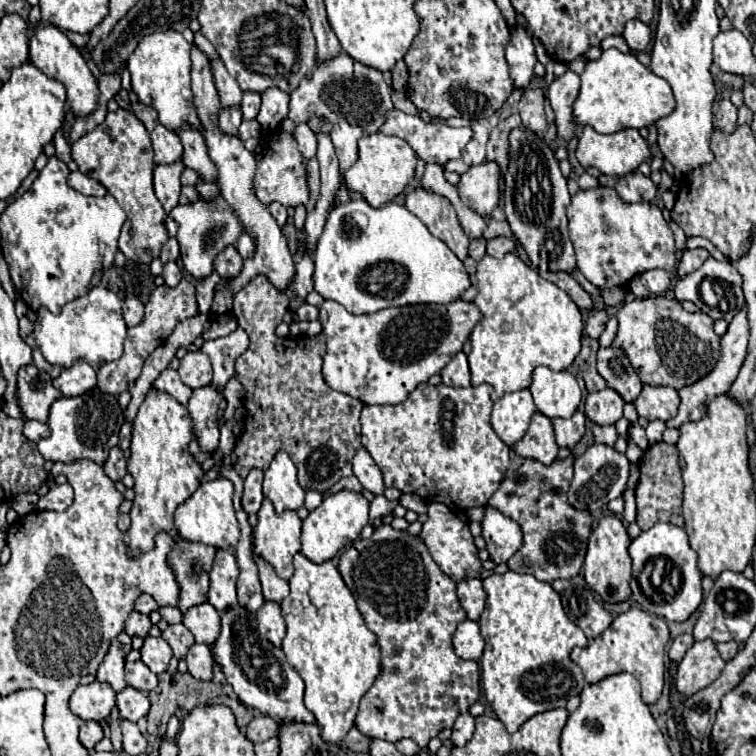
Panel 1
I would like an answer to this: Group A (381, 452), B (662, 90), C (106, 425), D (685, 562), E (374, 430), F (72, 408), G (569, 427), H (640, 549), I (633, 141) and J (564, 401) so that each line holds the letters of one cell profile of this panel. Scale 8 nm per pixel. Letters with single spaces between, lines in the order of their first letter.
A E
B
C F
D H
G
I
J

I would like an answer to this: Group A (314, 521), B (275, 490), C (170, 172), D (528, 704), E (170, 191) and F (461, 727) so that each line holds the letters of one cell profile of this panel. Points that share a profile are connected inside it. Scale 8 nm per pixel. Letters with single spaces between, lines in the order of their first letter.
A
B
C E
D
F

